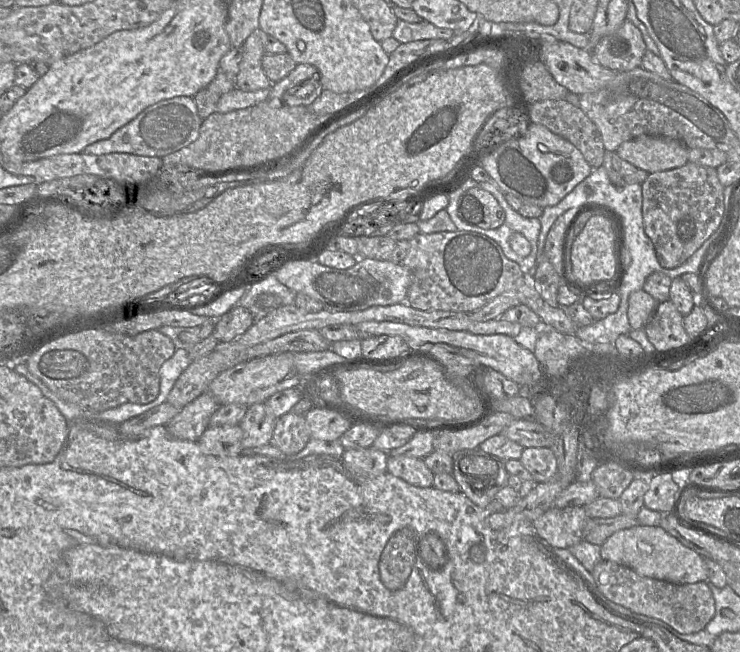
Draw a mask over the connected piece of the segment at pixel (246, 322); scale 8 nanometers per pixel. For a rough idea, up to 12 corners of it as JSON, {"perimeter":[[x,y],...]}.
{"perimeter":[[236,305],[215,321],[219,343],[231,342],[254,323],[249,309]]}

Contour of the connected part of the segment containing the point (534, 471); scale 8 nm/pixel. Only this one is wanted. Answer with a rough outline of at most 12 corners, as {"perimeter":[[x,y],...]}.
{"perimeter":[[550,447],[524,448],[519,461],[536,483],[558,472]]}

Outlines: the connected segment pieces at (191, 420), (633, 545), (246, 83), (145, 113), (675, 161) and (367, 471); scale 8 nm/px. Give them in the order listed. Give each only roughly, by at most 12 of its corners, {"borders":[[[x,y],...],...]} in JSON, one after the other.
{"borders":[[[207,391],[165,426],[180,440],[198,441],[220,406]],[[661,526],[619,530],[602,560],[673,584],[708,581],[704,558]],[[260,28],[243,43],[235,87],[270,88],[262,68],[268,35]],[[193,97],[144,109],[88,155],[162,158],[197,140]],[[638,136],[616,152],[648,173],[689,161],[682,142]],[[375,448],[346,449],[342,462],[353,474],[387,472],[388,454]]]}

